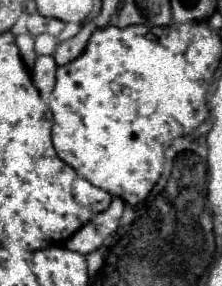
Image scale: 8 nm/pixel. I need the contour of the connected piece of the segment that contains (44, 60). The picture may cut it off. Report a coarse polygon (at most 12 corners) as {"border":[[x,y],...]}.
{"border":[[40,55],[34,65],[36,89],[48,93],[56,83],[56,61]]}

